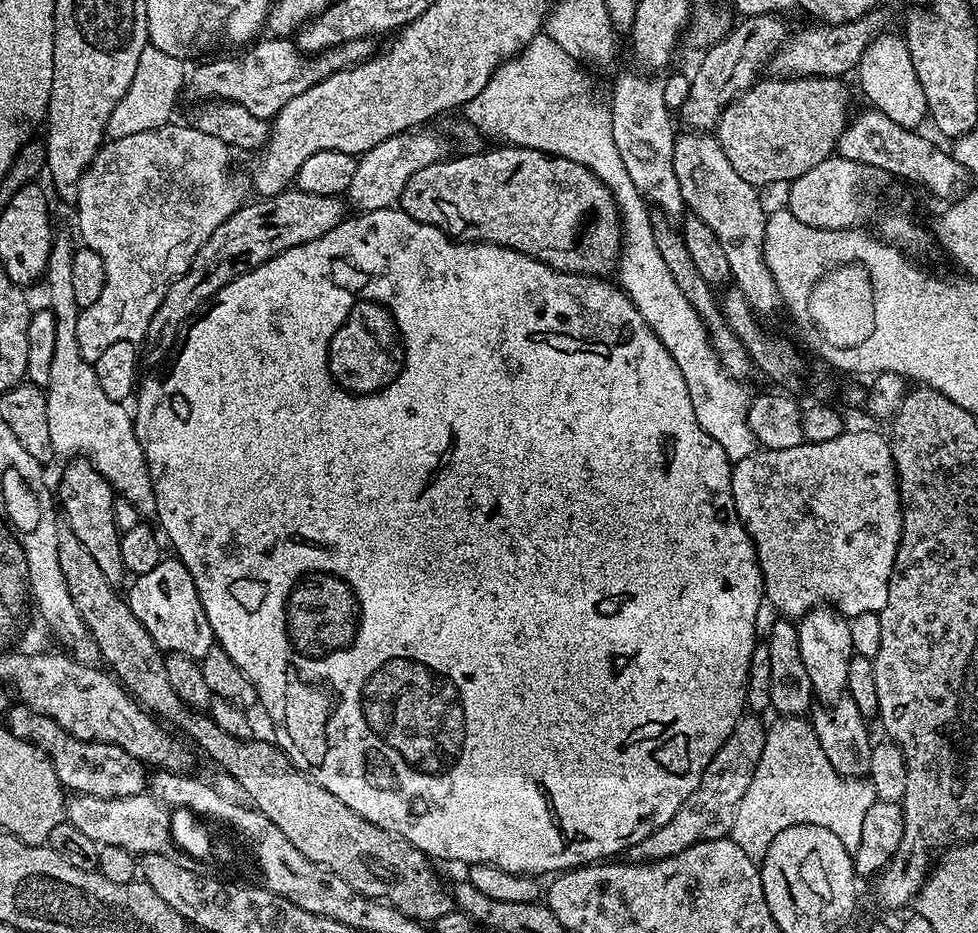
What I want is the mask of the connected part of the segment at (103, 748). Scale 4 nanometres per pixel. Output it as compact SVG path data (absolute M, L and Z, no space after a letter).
M13 703L7 709L6 715L8 715L6 726L12 733L18 738L28 740L31 744L39 744L40 749L51 758L60 783L64 785L69 793L93 795L94 798L120 799L130 795L138 795L145 791L145 765L138 758L126 754L126 750L122 750L122 746L114 746L113 744L98 742L97 740L79 740L78 738L74 738L66 730L62 730L62 726L58 726L54 722L54 718L34 711L27 704Z

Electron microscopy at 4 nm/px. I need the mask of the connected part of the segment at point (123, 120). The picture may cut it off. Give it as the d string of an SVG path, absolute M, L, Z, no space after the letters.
M152 44L143 48L138 58L137 69L134 70L130 89L122 101L114 108L114 113L107 123L106 134L111 140L126 138L127 135L140 134L143 131L160 129L172 119L172 112L178 94L188 78L188 66L181 57L163 53Z

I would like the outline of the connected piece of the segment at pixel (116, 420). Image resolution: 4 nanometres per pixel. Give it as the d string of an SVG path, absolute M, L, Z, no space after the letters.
M57 235L42 277L43 283L48 283L47 307L56 319L54 362L50 362L50 382L46 386L50 442L61 457L87 460L104 475L113 490L133 504L141 517L148 518L156 511L156 491L152 488L142 446L138 446L132 425L133 413L129 409L127 412L121 401L106 398L102 386L98 386L95 367L88 364L78 350L76 319L80 317L80 307L74 302L72 266L74 243L68 236Z

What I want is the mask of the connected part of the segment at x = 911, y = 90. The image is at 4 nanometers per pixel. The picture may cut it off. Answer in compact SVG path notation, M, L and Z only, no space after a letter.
M888 35L877 36L862 54L858 65L860 88L875 111L886 114L886 118L898 122L898 126L916 130L929 115L928 99L926 94L922 94L922 82L918 82L918 74L914 74L914 62L910 62L907 39Z

